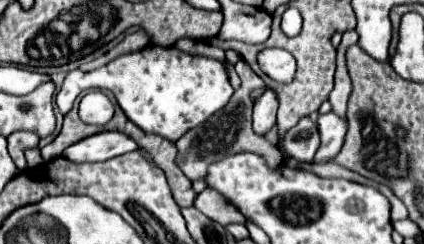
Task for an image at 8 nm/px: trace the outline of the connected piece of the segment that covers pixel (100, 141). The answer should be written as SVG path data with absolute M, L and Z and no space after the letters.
M102 131L70 145L64 151L64 155L76 163L96 163L96 161L106 161L136 149L138 149L138 143L134 143L132 137L126 137L126 133Z

